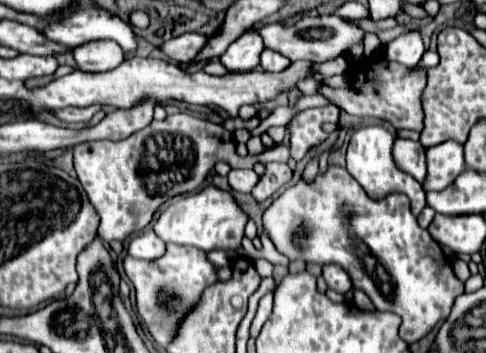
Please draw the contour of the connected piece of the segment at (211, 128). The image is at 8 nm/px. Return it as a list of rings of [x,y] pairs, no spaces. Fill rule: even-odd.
[[[173,114],[161,122],[153,120],[147,128],[131,134],[131,138],[125,140],[97,140],[77,144],[73,154],[79,182],[83,184],[93,208],[101,216],[99,236],[105,242],[123,242],[133,232],[143,230],[163,202],[199,188],[217,160],[225,160],[233,168],[253,168],[257,162],[267,164],[289,160],[289,148],[278,142],[271,150],[241,158],[235,152],[231,132],[219,124],[197,120],[189,114]],[[147,148],[149,164],[143,164]]]

